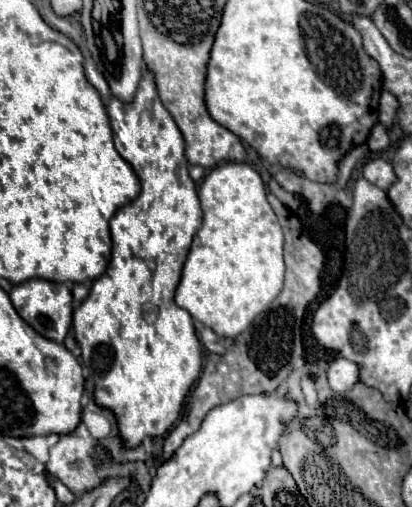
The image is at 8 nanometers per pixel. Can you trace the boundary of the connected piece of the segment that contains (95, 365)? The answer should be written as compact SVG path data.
M143 70L139 88L131 102L111 98L107 114L113 128L117 152L135 168L141 180L141 192L135 200L121 206L111 218L113 254L103 276L99 276L87 296L87 300L75 310L75 340L81 346L85 376L95 382L95 402L103 408L111 408L119 420L119 432L125 446L133 448L143 442L145 436L165 434L179 418L183 400L191 384L201 372L201 344L197 340L193 318L187 310L173 302L175 290L181 280L183 262L189 254L191 240L201 228L203 210L197 196L197 186L189 176L189 162L185 158L185 140L175 120L165 110L153 72Z

